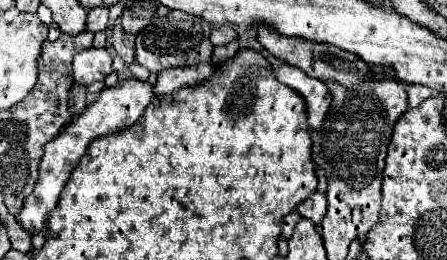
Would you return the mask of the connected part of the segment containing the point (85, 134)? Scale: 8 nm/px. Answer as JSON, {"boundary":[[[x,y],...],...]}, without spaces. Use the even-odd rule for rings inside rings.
{"boundary":[[[137,78],[119,80],[117,86],[105,88],[93,104],[88,104],[69,126],[63,128],[63,132],[55,140],[51,140],[51,144],[47,144],[41,166],[39,166],[39,180],[35,184],[35,190],[31,196],[25,198],[23,208],[19,212],[21,226],[27,232],[37,234],[45,228],[45,222],[49,220],[51,212],[55,210],[55,206],[59,202],[61,190],[65,188],[65,184],[67,184],[71,172],[75,170],[75,166],[79,164],[79,160],[87,154],[89,144],[103,134],[113,134],[113,132],[127,130],[129,126],[133,126],[143,116],[151,98],[153,98],[153,88],[149,82],[141,82]]]}

